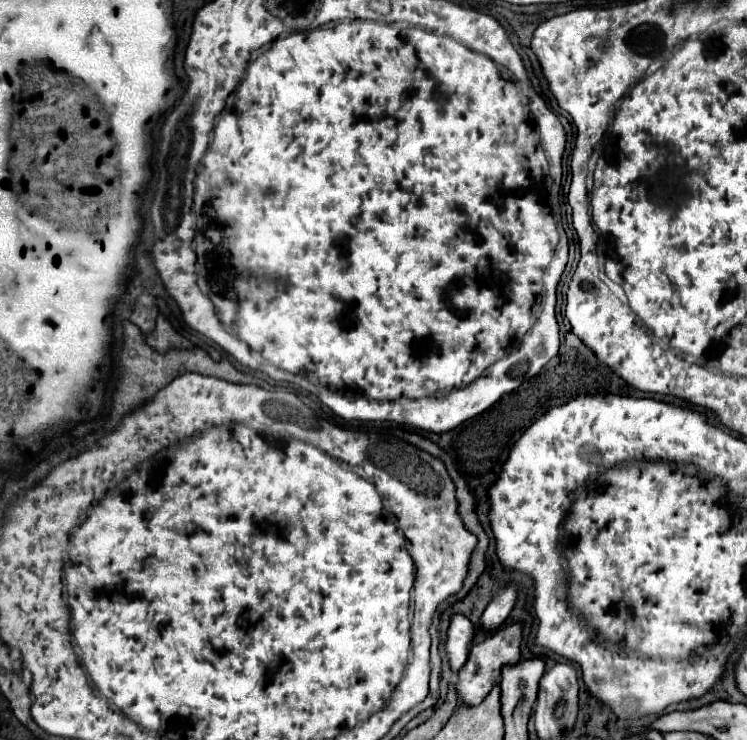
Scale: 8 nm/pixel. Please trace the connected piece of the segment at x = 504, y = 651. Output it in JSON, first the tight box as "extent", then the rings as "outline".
{"extent":[458,623,524,705],"outline":[[[512,623],[512,625],[506,625],[506,627],[500,627],[498,631],[490,633],[484,641],[476,643],[472,649],[470,649],[470,655],[468,655],[468,661],[466,665],[462,667],[462,671],[458,673],[458,699],[462,703],[468,703],[468,705],[478,705],[484,701],[484,697],[490,693],[490,689],[500,681],[500,667],[506,665],[506,663],[516,663],[520,659],[520,643],[522,643],[522,631],[524,631],[524,625],[522,623]]]}

